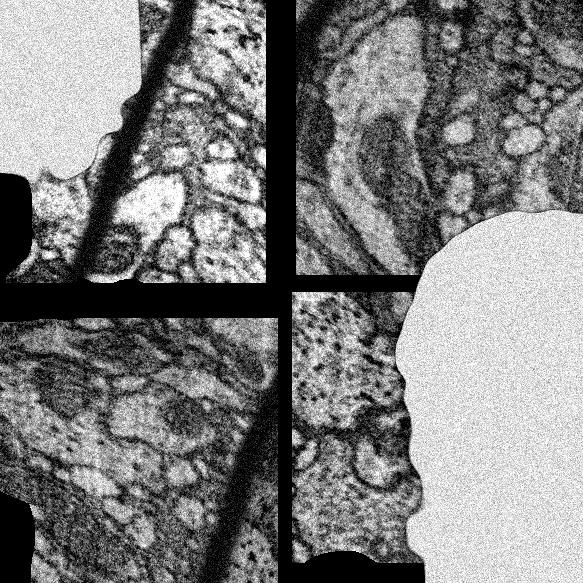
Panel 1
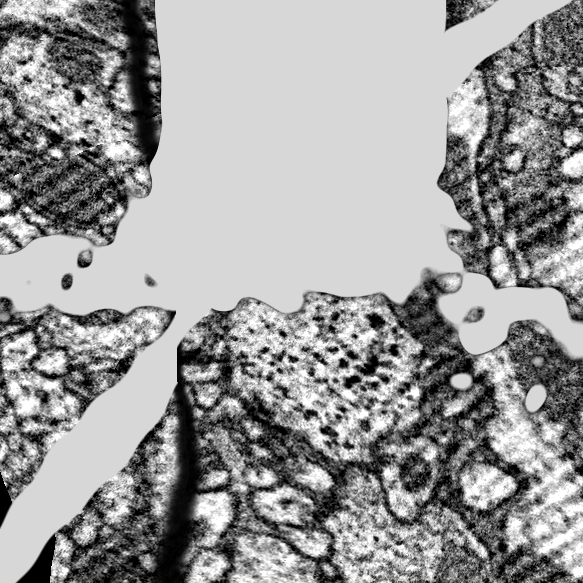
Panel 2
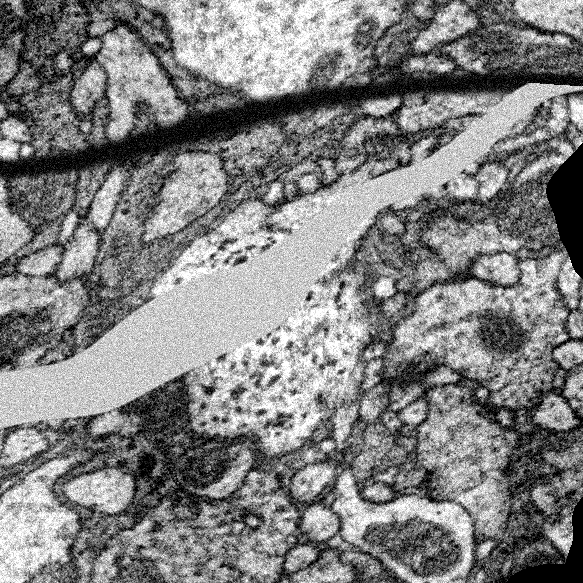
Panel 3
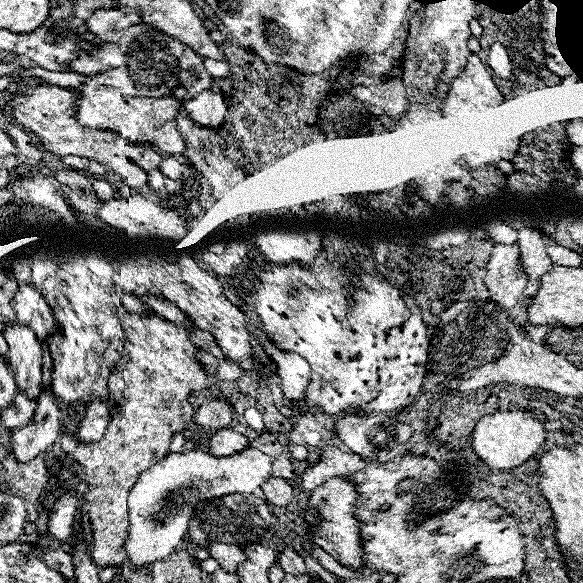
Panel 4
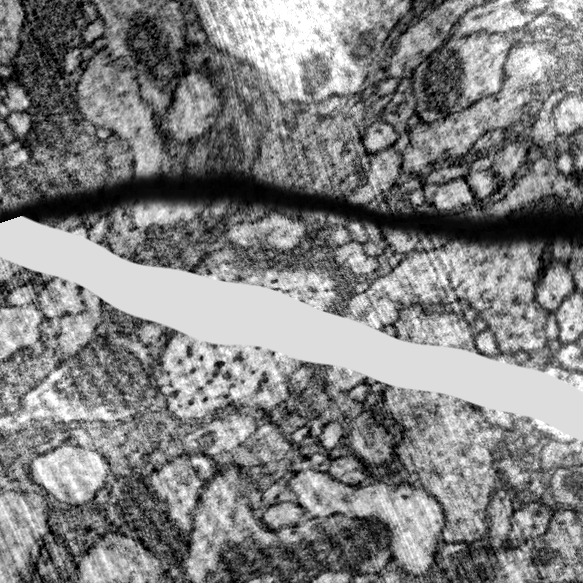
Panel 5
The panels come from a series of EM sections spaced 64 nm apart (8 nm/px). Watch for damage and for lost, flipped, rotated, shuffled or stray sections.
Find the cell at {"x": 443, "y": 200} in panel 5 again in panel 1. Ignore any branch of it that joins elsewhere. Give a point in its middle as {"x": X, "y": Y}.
{"x": 122, "y": 513}

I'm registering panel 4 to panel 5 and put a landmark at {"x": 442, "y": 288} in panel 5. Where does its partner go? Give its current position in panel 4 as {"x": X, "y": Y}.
{"x": 147, "y": 277}

